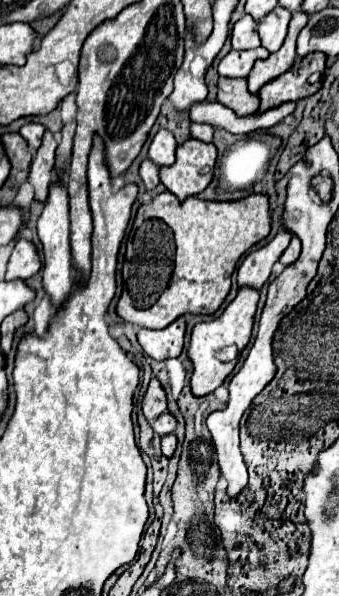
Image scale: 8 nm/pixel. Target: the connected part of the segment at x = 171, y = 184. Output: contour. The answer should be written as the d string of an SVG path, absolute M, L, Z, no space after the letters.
M186 140L176 148L176 162L160 168L160 182L182 200L200 194L214 178L218 150L210 142Z

